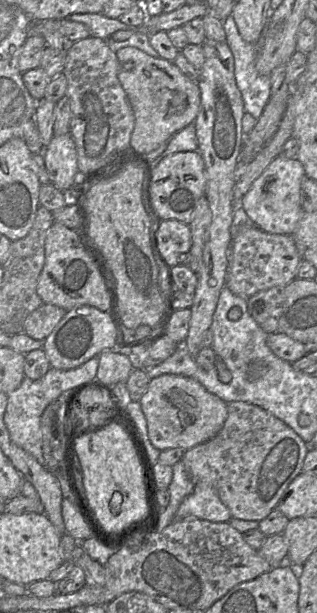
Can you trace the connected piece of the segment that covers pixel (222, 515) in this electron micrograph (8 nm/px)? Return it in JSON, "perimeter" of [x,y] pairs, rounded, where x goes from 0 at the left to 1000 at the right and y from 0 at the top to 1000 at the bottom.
{"perimeter":[[[618,786],[609,803],[565,824],[552,848],[618,843],[681,853],[726,852],[722,829],[694,816],[678,798],[656,788]]]}

